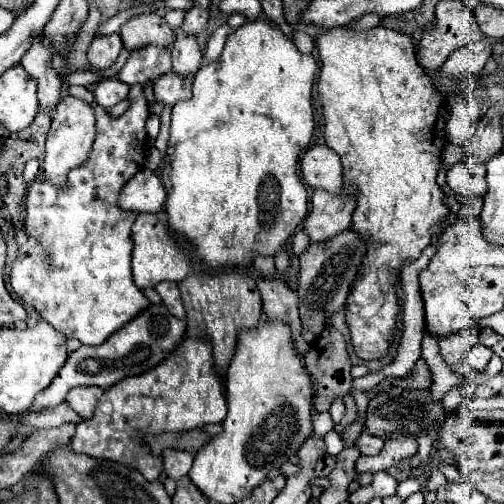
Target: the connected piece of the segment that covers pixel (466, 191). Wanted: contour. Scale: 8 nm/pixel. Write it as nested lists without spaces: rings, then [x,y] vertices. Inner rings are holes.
[[[464,159],[458,165],[452,165],[446,173],[448,187],[466,197],[468,201],[484,199],[488,187],[486,187],[486,167],[482,163],[472,163],[472,159]]]

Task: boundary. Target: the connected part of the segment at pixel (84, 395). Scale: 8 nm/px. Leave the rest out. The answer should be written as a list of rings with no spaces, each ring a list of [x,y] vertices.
[[[78,387],[68,393],[66,403],[76,413],[80,413],[84,419],[90,419],[90,417],[94,417],[94,407],[96,407],[98,399],[102,397],[102,393],[104,393],[104,389],[100,389],[100,387]]]

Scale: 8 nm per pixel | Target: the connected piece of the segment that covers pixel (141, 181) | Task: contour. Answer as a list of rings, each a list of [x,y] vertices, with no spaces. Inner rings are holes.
[[[150,169],[138,171],[120,191],[118,207],[134,213],[158,213],[166,201],[166,191],[158,175]]]

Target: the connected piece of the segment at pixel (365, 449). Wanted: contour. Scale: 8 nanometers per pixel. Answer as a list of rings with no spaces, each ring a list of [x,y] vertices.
[[[362,431],[358,441],[354,443],[362,455],[378,455],[382,451],[382,445],[384,441],[382,439],[376,439],[374,435],[368,435],[368,431]]]

